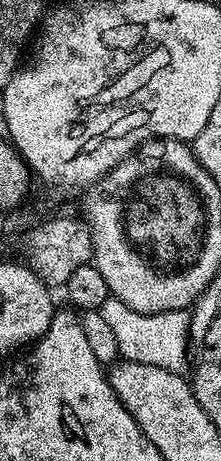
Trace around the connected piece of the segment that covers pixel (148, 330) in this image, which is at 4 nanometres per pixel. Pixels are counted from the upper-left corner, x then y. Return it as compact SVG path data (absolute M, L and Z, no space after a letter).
M108 297L105 307L109 329L117 339L120 355L128 362L153 364L153 368L182 371L187 362L187 346L191 336L191 316L187 310L170 310L156 314L133 312L129 304Z

